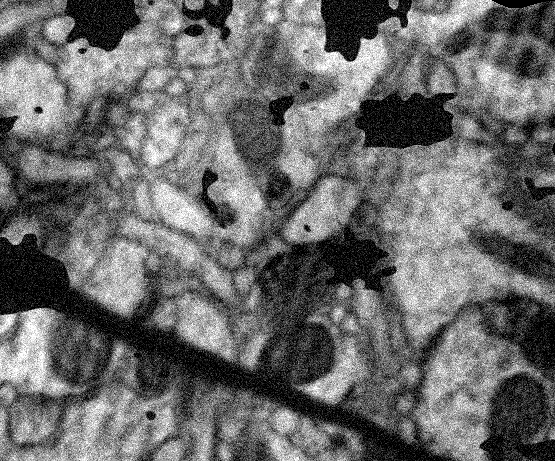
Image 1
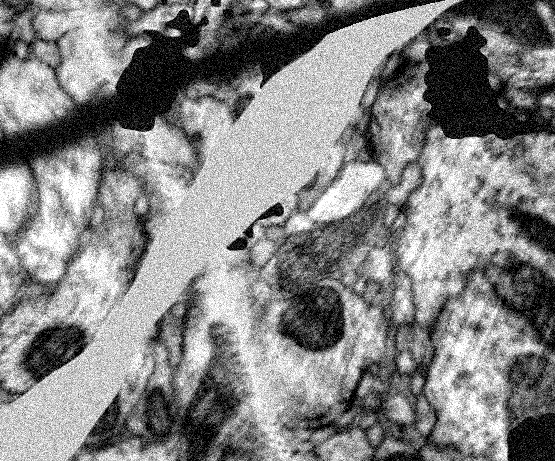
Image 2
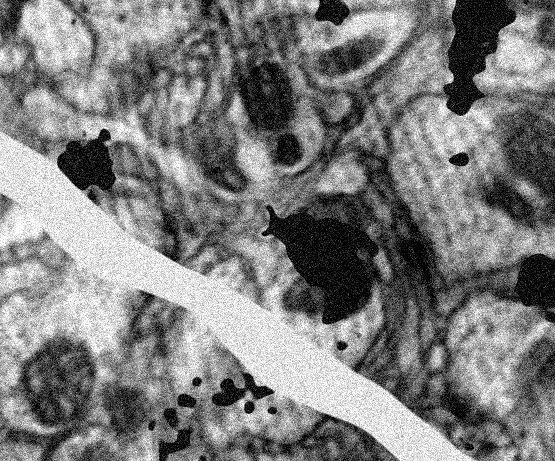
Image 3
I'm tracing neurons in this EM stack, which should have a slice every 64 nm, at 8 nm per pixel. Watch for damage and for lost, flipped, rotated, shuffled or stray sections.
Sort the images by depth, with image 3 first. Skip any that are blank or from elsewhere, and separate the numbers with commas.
3, 1, 2

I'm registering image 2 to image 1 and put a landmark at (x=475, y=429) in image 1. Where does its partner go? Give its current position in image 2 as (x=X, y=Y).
(x=495, y=410)

